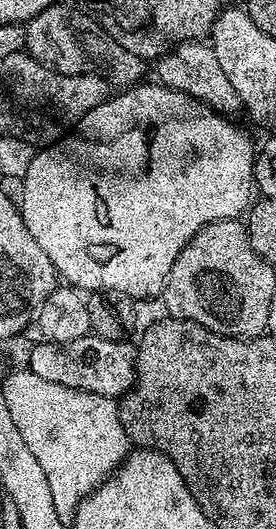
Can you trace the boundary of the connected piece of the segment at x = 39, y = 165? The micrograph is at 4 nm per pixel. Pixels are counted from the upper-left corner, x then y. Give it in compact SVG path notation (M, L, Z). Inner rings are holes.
M141 81L127 89L121 90L119 93L113 94L106 101L102 101L102 105L98 105L98 109L90 109L90 113L86 113L86 117L82 117L80 122L72 128L71 132L59 139L57 143L49 143L41 146L37 150L34 161L30 161L30 169L26 169L24 178L19 184L20 187L20 199L18 195L18 206L20 208L20 216L22 221L26 221L26 229L30 229L30 237L34 237L34 241L38 241L39 247L42 248L42 253L46 253L46 257L50 257L50 261L54 265L57 276L67 286L75 287L84 293L91 293L93 291L117 291L123 295L128 295L133 301L141 301L140 299L148 299L151 295L159 296L164 289L164 282L166 277L170 273L170 265L174 265L174 261L178 261L178 253L182 253L182 249L185 245L193 239L194 236L202 230L206 225L210 225L214 221L222 221L223 219L240 219L241 216L247 212L250 204L254 199L254 180L252 174L254 173L254 165L256 164L256 153L258 150L257 144L252 144L252 139L243 131L240 127L235 127L232 124L233 120L227 115L220 115L217 111L211 111L205 103L199 103L194 97L190 97L186 93L181 91L175 91L169 87L164 86L159 81Z

